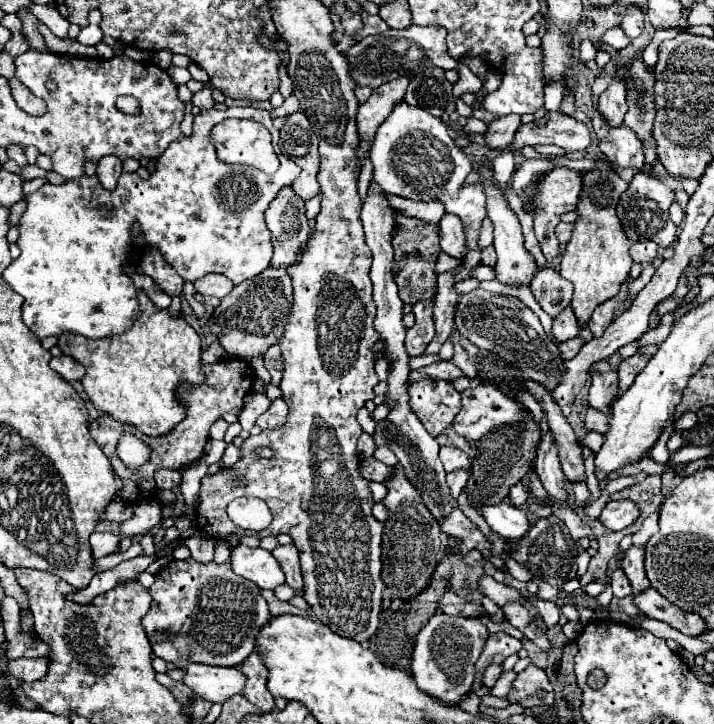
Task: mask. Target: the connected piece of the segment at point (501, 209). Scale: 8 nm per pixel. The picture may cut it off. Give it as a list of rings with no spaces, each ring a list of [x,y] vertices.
[[[494,180],[484,182],[484,194],[486,194],[488,218],[494,224],[494,248],[496,248],[496,254],[498,254],[498,264],[494,266],[494,270],[496,270],[498,280],[506,282],[506,284],[530,282],[534,278],[538,266],[536,266],[534,256],[530,256],[530,252],[524,248],[524,236],[522,236],[518,216],[510,210],[510,206],[508,206],[508,202],[504,198],[504,190]]]

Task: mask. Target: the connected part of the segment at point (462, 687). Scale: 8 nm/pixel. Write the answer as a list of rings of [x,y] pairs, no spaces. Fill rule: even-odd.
[[[436,612],[430,622],[418,632],[414,656],[412,656],[412,672],[416,686],[444,704],[458,704],[464,694],[472,690],[476,678],[476,660],[482,652],[482,646],[488,638],[488,628],[482,624],[480,618],[462,618],[462,616],[448,616]]]

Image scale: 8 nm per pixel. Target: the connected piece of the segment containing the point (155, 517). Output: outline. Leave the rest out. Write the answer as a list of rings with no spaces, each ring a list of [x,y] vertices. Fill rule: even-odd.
[[[156,500],[136,502],[132,508],[134,508],[134,516],[120,524],[120,530],[124,536],[130,536],[130,538],[142,536],[148,530],[160,526],[160,504]]]

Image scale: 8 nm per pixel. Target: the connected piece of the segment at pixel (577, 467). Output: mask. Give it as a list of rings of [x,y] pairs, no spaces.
[[[530,380],[530,382],[526,382],[526,388],[530,390],[530,394],[536,400],[540,400],[540,406],[548,414],[548,426],[556,438],[556,446],[558,446],[558,454],[560,454],[560,462],[562,462],[562,470],[564,470],[566,480],[572,484],[584,482],[586,472],[584,472],[584,460],[582,460],[582,446],[578,444],[574,430],[570,428],[570,424],[562,416],[560,408],[556,406],[556,402],[550,396],[550,392],[544,390],[544,386]]]

